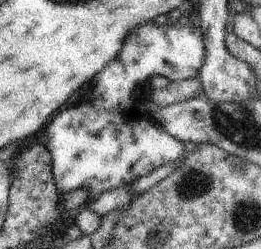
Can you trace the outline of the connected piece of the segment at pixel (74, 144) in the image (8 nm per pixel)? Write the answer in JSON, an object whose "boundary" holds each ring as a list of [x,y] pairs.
{"boundary":[[[152,20],[148,24],[142,24],[141,28],[130,34],[130,37],[125,37],[124,45],[117,57],[86,83],[88,93],[73,107],[58,110],[37,134],[38,141],[50,152],[51,172],[59,193],[89,190],[85,204],[90,204],[103,193],[125,184],[132,184],[136,179],[150,175],[158,167],[176,161],[184,152],[184,143],[163,132],[152,119],[150,109],[147,107],[148,95],[152,93],[150,81],[158,75],[171,81],[196,78],[204,65],[205,57],[206,50],[201,29],[193,25],[178,28],[167,24],[157,25]]]}

